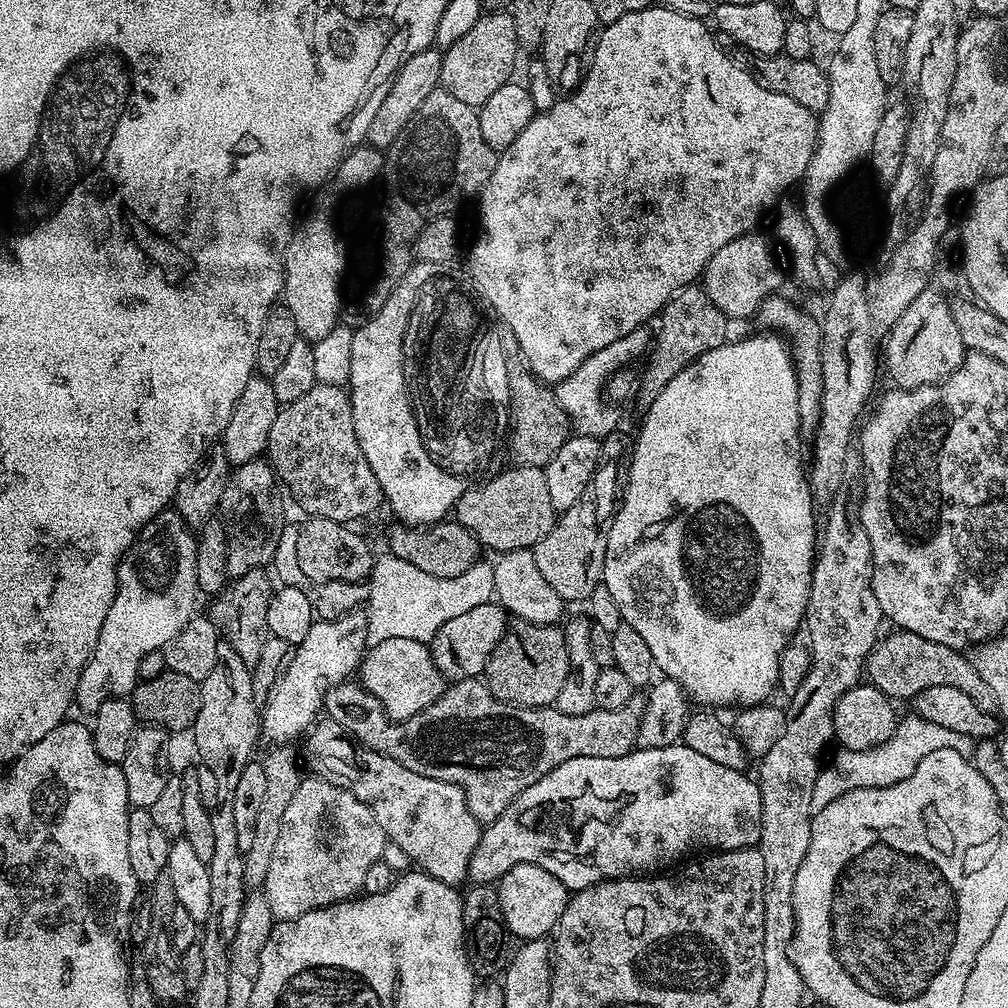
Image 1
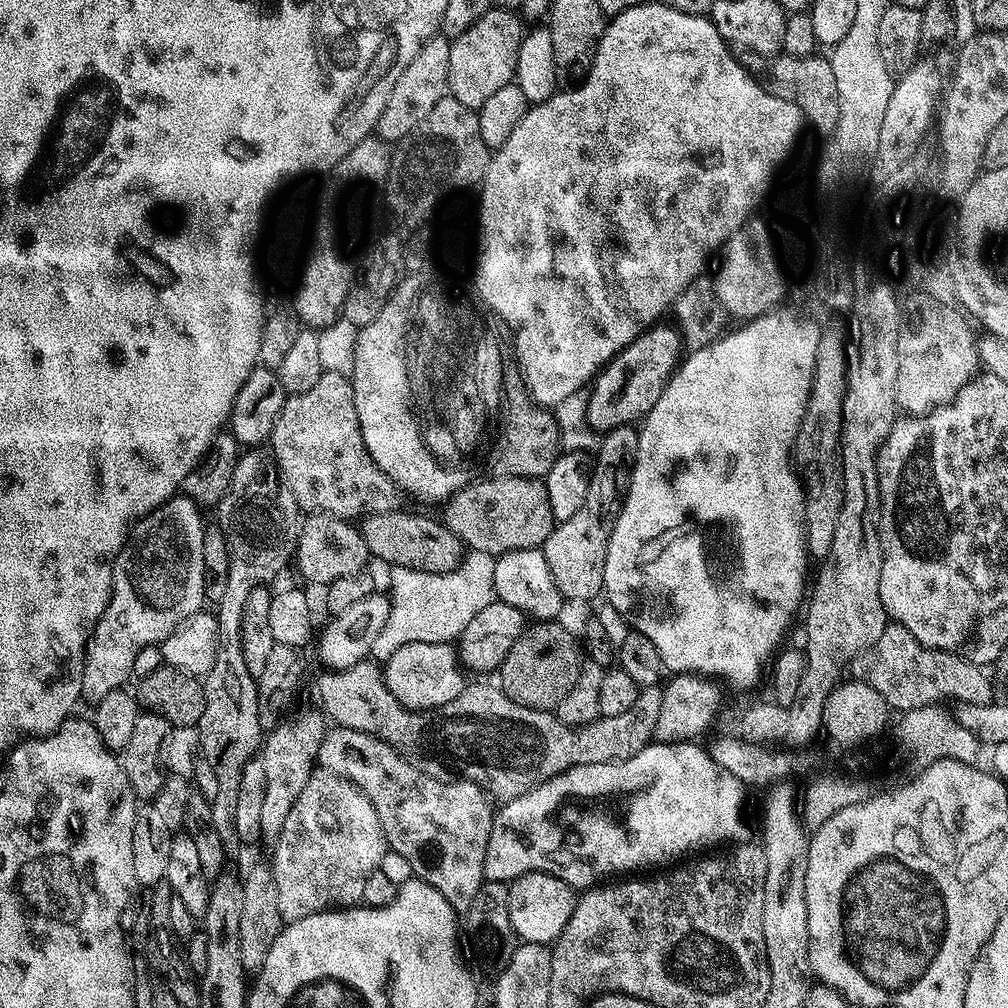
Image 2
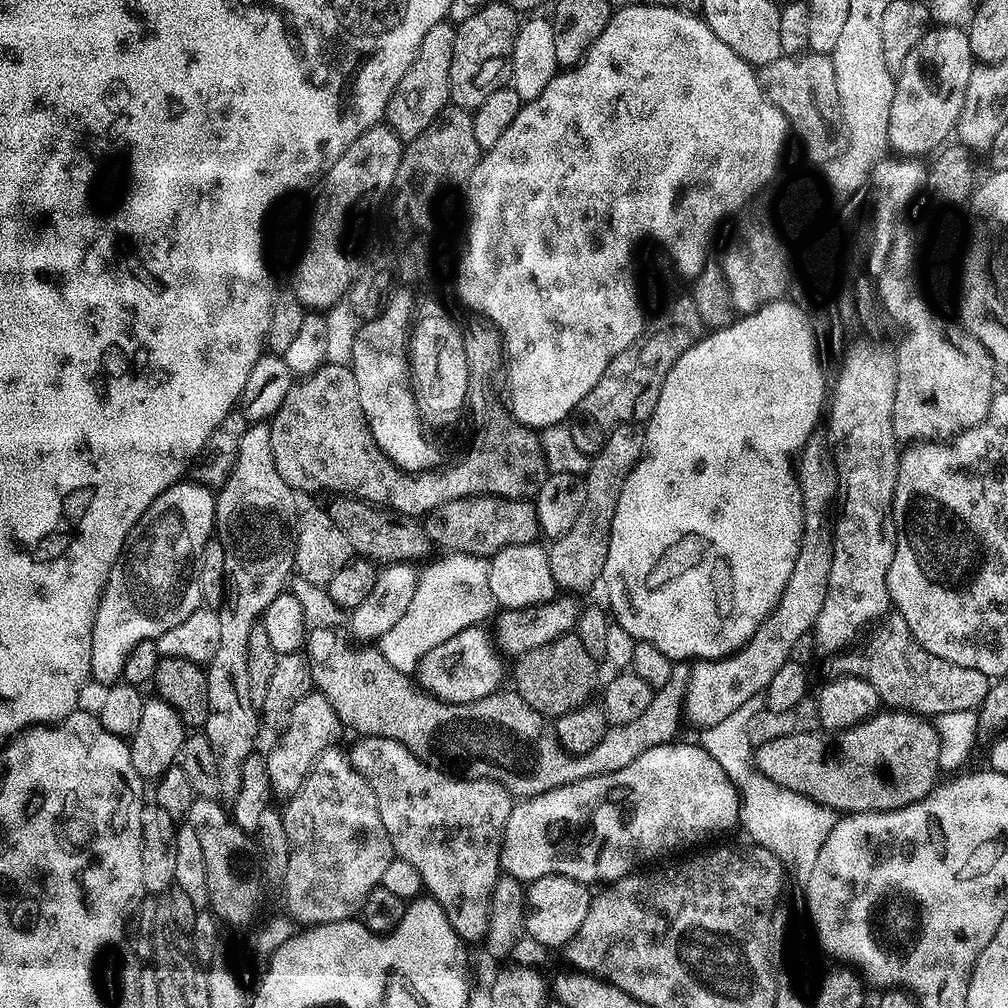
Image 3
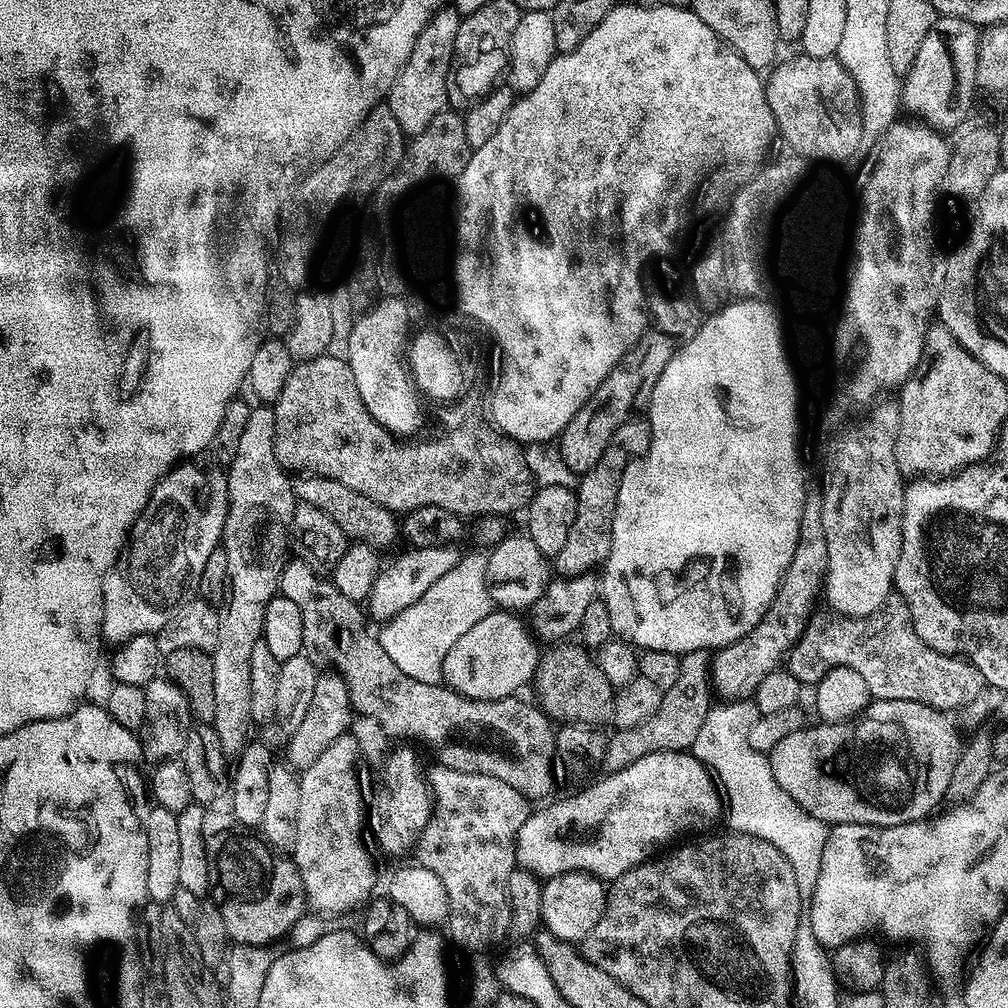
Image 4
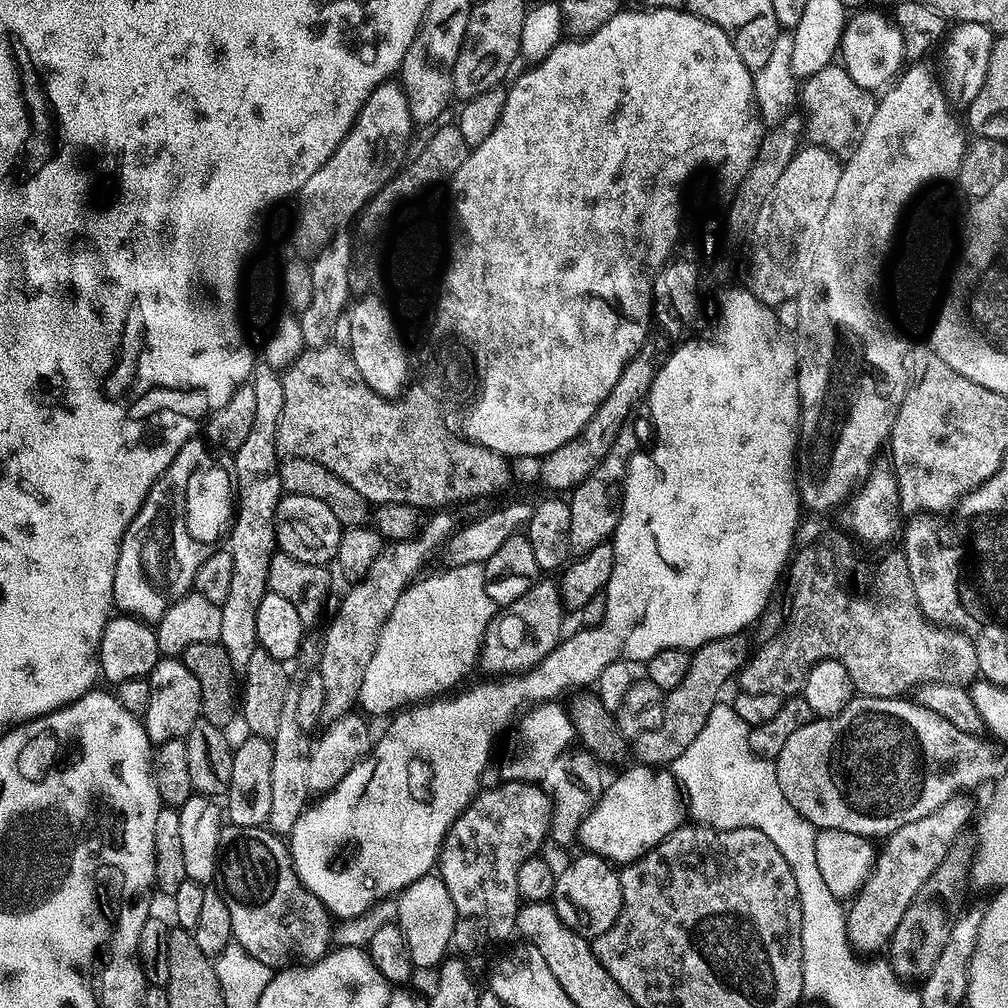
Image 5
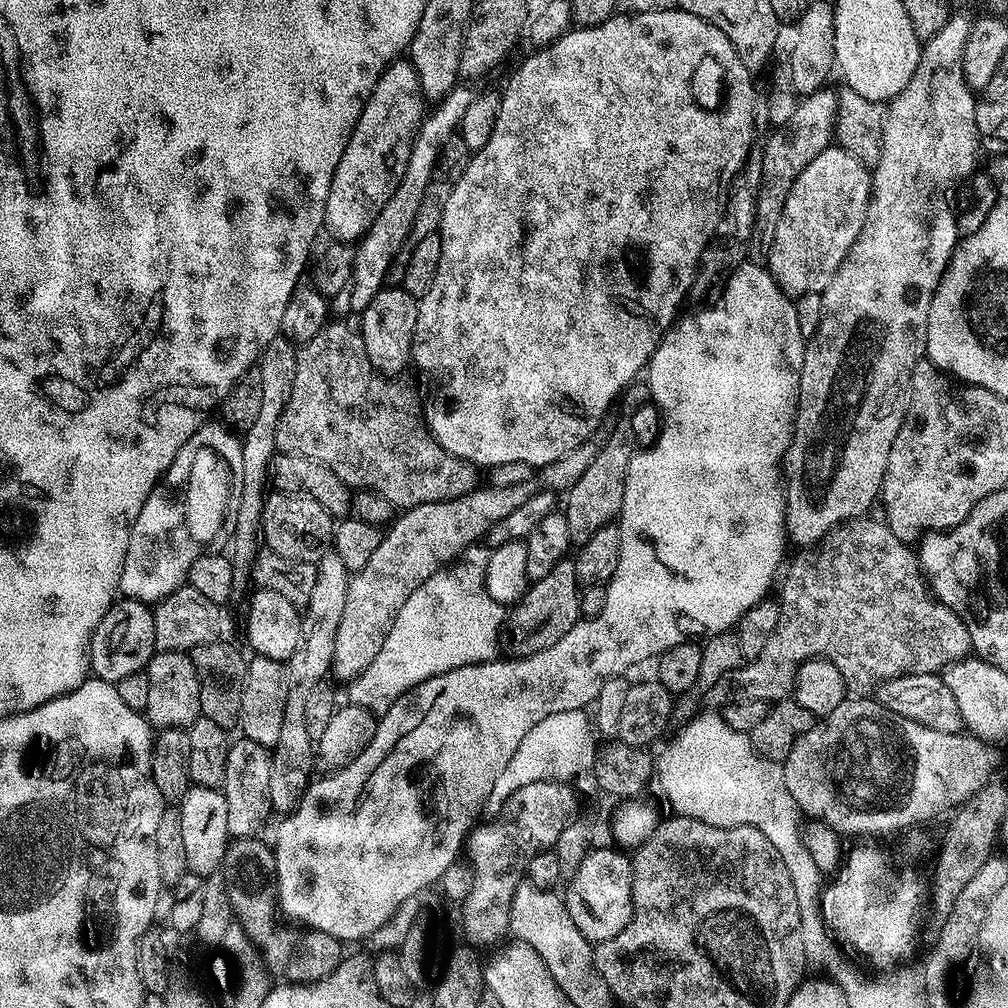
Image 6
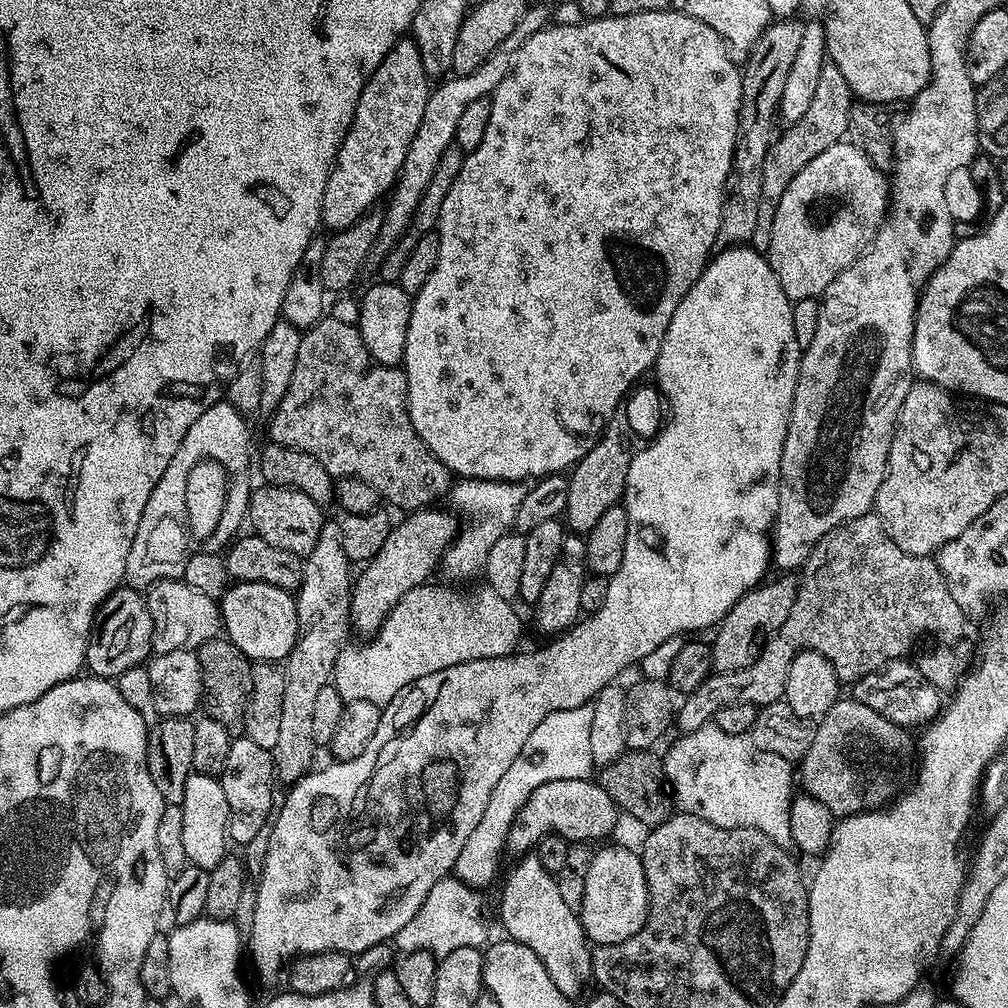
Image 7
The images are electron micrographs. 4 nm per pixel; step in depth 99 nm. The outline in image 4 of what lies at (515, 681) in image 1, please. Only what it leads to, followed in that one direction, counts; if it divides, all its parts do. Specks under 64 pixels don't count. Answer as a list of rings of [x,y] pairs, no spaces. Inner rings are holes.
[[[564,642],[543,653],[536,668],[534,685],[539,707],[552,722],[560,724],[587,724],[604,726],[612,719],[612,697],[614,689],[606,682],[606,674],[595,659],[583,647],[572,642]],[[576,647],[576,648],[575,648]],[[588,655],[588,656],[587,656]],[[540,699],[540,700],[539,700]]]

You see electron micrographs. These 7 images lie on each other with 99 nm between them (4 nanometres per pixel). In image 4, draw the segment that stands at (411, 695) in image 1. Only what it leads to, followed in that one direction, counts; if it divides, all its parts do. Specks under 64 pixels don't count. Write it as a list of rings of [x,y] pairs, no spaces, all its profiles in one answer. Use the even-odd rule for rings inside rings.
[[[493,610],[458,638],[450,657],[452,691],[471,700],[501,700],[516,696],[519,688],[535,677],[542,648],[529,621],[520,616],[512,610]]]

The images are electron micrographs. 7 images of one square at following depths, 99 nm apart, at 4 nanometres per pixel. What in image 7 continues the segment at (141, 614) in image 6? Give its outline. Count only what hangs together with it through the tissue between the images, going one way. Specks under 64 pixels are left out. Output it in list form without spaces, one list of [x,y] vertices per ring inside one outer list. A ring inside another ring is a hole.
[[[127,586],[115,588],[102,602],[92,623],[84,655],[87,671],[101,678],[115,678],[122,670],[141,667],[153,655],[153,630],[145,593]]]

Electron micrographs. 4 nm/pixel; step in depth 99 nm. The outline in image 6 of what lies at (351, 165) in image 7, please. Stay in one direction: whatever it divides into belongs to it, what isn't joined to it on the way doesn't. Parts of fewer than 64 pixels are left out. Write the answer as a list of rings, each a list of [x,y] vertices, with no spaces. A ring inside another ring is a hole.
[[[404,58],[393,60],[378,78],[354,126],[352,133],[356,136],[356,148],[360,148],[360,140],[364,140],[364,148],[372,148],[372,152],[380,152],[380,156],[384,156],[384,164],[380,164],[380,168],[392,168],[393,178],[399,180],[408,165],[424,107],[426,104],[420,95],[418,76],[411,63]],[[368,140],[372,140],[372,144],[368,144]]]

